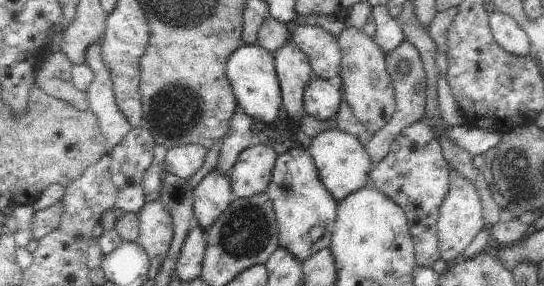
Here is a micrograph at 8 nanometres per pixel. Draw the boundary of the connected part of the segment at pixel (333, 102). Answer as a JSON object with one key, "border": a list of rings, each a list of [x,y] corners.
{"border":[[[312,77],[303,93],[304,111],[316,120],[336,117],[343,95],[336,81]]]}

